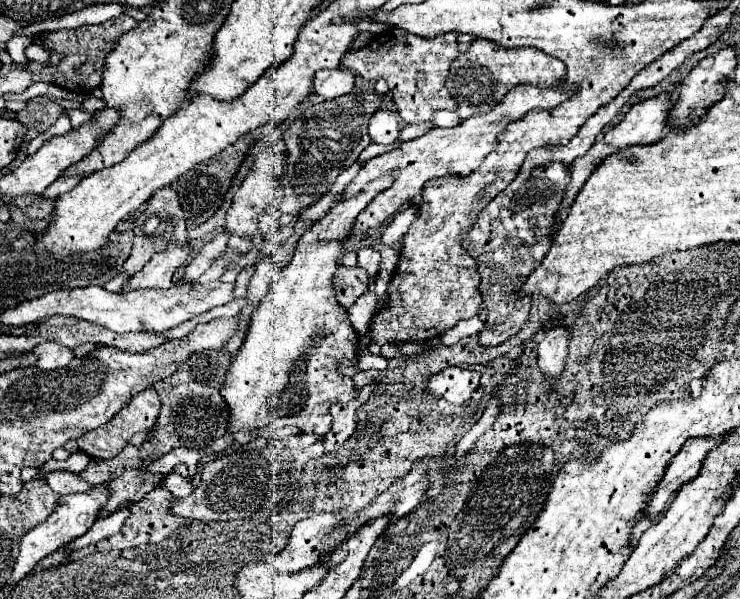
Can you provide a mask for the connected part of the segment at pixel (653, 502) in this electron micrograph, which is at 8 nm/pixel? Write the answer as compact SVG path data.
M688 438L682 450L674 456L672 464L666 468L664 478L658 482L654 496L644 508L642 516L654 518L658 516L674 498L674 494L682 488L682 484L694 480L700 474L700 468L706 460L706 454L716 448L724 438Z

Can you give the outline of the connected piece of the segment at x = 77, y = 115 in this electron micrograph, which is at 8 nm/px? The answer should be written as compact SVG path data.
M70 108L70 110L68 110L68 116L70 116L70 120L72 120L72 128L78 128L80 124L84 124L86 120L92 118L90 112L86 112L86 110L76 110L76 108Z

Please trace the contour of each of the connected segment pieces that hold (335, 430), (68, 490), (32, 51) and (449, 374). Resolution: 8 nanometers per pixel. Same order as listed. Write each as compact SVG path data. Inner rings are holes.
M360 392L352 402L335 404L330 408L333 417L332 428L324 434L324 452L336 452L352 432L356 432L356 408L360 408Z
M58 470L58 472L50 472L48 474L48 484L58 492L58 494L74 494L74 492L86 492L92 488L92 484L88 484L86 480L82 480L78 474L74 472L66 472L66 470Z
M32 44L32 46L26 48L26 58L32 60L32 62L48 62L50 60L48 52L42 46L38 46L38 44Z
M454 366L432 376L426 394L432 398L444 398L452 404L464 404L472 398L472 392L478 388L478 382L480 372Z

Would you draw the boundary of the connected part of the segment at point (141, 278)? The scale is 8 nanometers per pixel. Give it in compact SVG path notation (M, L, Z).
M172 244L168 250L164 250L158 256L152 256L152 260L132 276L128 284L124 284L124 290L136 290L136 288L170 288L174 282L174 274L180 266L186 266L190 262L190 246L184 244Z

